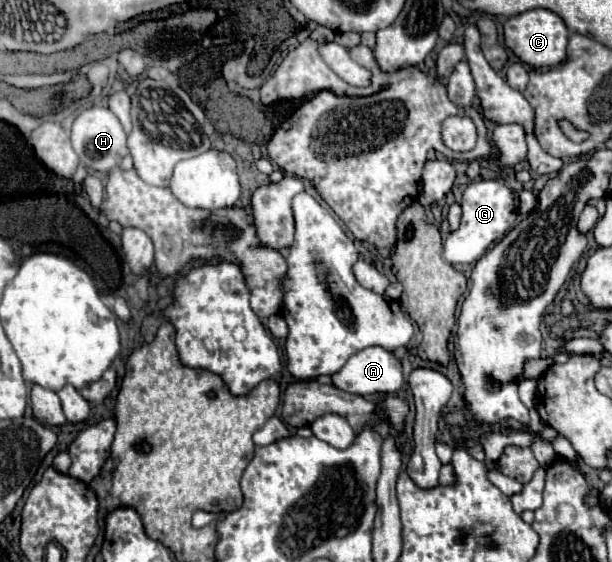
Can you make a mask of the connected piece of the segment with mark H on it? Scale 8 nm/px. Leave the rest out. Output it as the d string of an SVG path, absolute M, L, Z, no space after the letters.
M89 107L81 111L71 127L71 145L83 165L91 167L99 173L109 173L113 167L121 163L121 159L129 153L127 149L127 135L119 123L119 119L107 107Z

